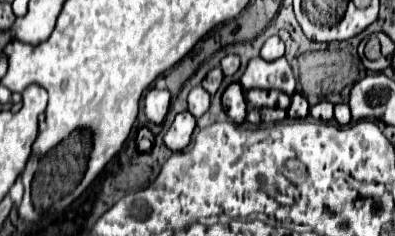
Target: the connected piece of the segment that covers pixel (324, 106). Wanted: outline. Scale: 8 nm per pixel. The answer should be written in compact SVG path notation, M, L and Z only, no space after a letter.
M318 102L316 106L310 108L310 116L312 116L314 120L318 120L318 122L328 122L328 120L334 118L332 108L334 108L334 106L332 106L330 102Z

